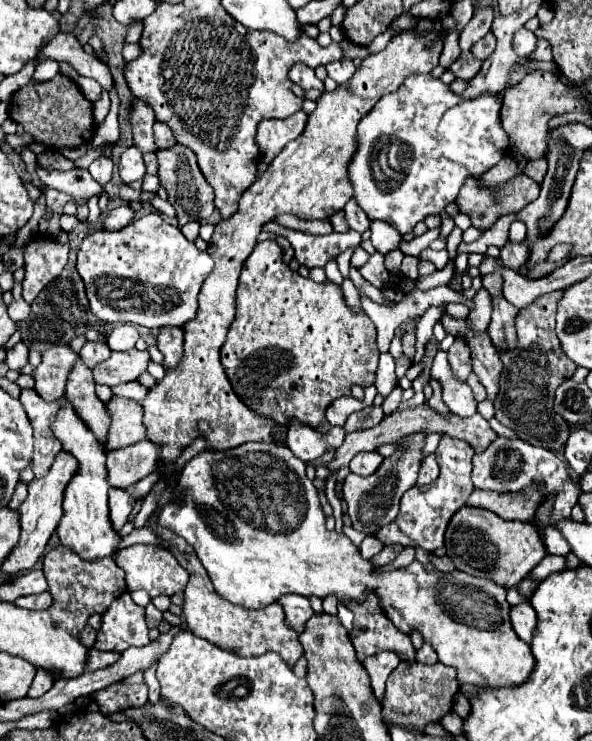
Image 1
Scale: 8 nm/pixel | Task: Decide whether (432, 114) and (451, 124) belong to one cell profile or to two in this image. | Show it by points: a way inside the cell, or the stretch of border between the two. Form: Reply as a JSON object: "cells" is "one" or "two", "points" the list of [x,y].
{"cells":"two","points":[[461,99],[460,104],[450,108],[444,114],[442,121],[437,127],[437,139],[441,151],[446,158],[453,160],[453,163],[458,163]]}

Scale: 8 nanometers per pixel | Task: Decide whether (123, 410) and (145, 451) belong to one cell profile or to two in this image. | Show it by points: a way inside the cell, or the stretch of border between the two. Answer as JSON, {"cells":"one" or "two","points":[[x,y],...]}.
{"cells":"two","points":[[107,451],[117,450],[118,448],[127,448],[128,446],[140,443],[142,440],[145,439]]}

